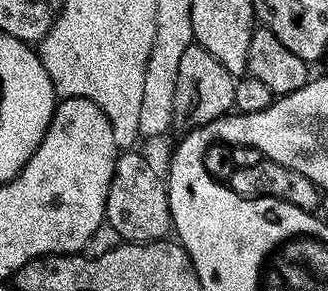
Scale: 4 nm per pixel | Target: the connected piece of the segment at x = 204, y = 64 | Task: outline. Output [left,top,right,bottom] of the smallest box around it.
[169,43,237,131]

